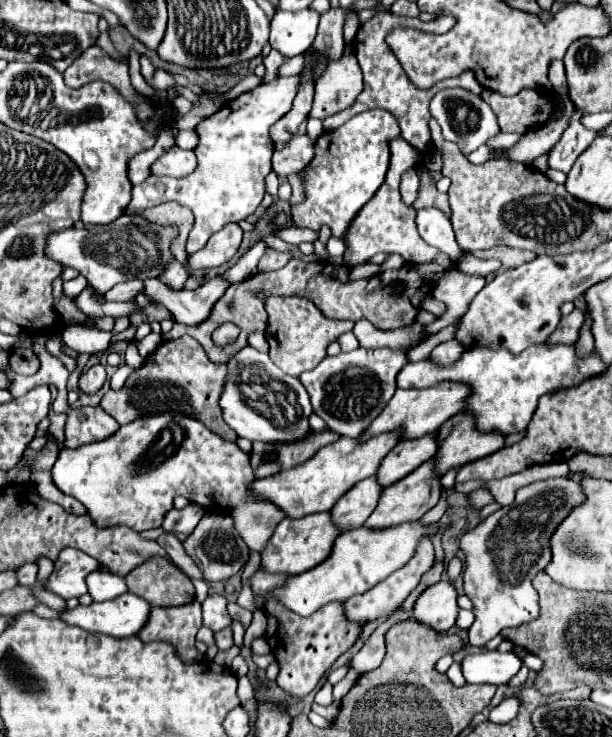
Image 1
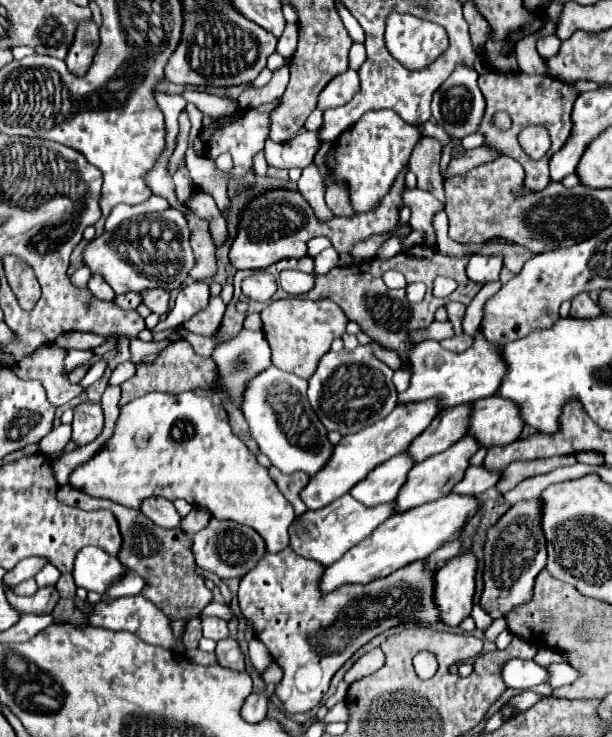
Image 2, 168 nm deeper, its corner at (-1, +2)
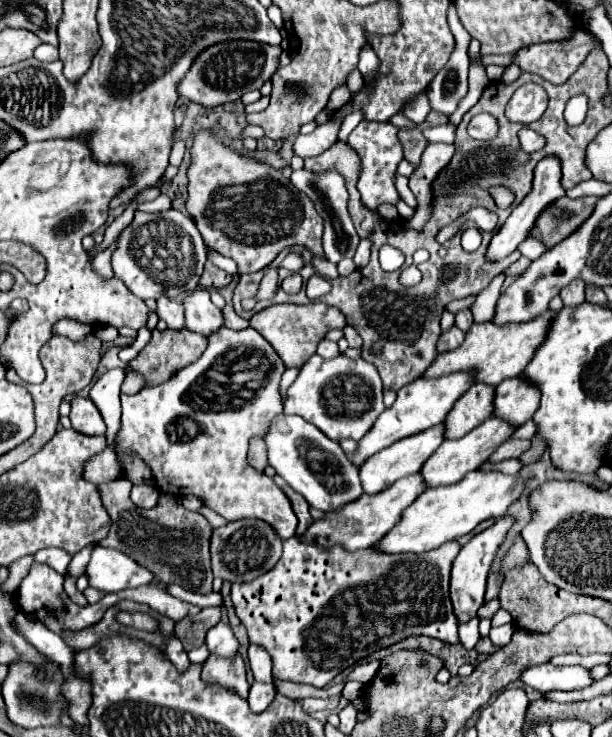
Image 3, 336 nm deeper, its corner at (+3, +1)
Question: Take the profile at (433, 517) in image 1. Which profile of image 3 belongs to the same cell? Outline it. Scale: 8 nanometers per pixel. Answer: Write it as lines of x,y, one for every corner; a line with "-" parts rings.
511,458
511,460
503,460
499,464
493,464
493,462
485,462
481,466
481,470
501,470
501,472
507,472
507,474
519,474
519,470
523,468
525,464
519,460
519,458

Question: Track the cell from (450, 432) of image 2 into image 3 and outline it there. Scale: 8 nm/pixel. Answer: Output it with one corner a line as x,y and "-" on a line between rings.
473,384
467,394
463,394
445,420
445,438
461,438
475,426
493,416
495,386

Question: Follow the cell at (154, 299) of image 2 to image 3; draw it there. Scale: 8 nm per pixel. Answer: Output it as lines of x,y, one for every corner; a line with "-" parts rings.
159,298
157,300
157,314
161,320
167,322
169,328
175,328
175,330
181,330
185,328
183,324
183,304
181,302
175,302
171,298

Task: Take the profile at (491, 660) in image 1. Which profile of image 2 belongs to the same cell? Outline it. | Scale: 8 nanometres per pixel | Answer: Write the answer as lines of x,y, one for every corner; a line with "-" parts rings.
509,659
501,667
501,677
507,687
527,691
539,683
547,681
547,669
539,667
535,661
525,659

